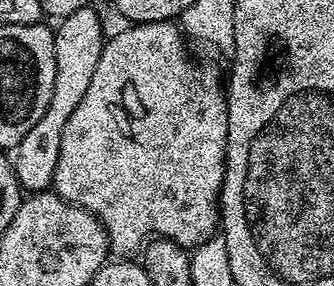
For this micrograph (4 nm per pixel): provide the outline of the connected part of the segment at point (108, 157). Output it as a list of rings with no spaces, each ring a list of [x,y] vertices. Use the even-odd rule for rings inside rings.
[[[173,21],[134,23],[125,25],[118,35],[110,34],[106,38],[105,48],[99,57],[99,65],[95,65],[91,86],[87,88],[83,101],[79,101],[75,113],[71,113],[71,121],[67,121],[67,129],[63,129],[63,141],[59,145],[59,161],[51,184],[52,190],[56,191],[60,199],[66,199],[68,203],[73,203],[77,207],[91,212],[105,226],[105,231],[109,234],[109,250],[117,257],[136,256],[144,248],[147,237],[170,239],[183,248],[196,249],[206,243],[208,239],[214,238],[219,227],[221,186],[225,180],[227,105],[229,104],[227,87],[223,82],[223,75],[220,75],[215,68],[204,67],[201,63],[192,63],[191,60],[185,59],[181,39],[183,40],[183,32],[180,26]]]

